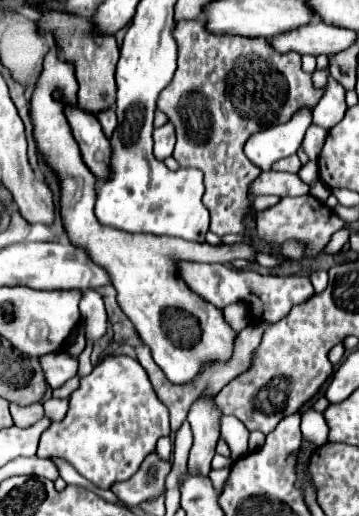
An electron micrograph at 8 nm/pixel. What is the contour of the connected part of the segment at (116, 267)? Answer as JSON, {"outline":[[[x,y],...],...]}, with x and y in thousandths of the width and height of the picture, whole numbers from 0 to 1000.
{"outline":[[[145,89],[123,112],[123,136],[111,159],[89,186],[89,240],[95,267],[106,291],[123,298],[128,314],[156,329],[173,360],[167,384],[167,415],[189,450],[189,461],[234,477],[251,488],[251,500],[279,512],[312,539],[312,554],[329,566],[329,589],[340,605],[362,616],[379,643],[401,659],[401,667],[423,678],[429,702],[451,713],[462,733],[479,744],[518,744],[574,713],[574,705],[641,698],[652,682],[652,659],[663,643],[630,624],[618,601],[591,593],[540,570],[485,527],[496,504],[540,504],[540,508],[618,508],[641,512],[657,500],[713,508],[719,488],[752,492],[780,488],[802,504],[841,504],[858,492],[858,473],[830,465],[791,469],[786,477],[741,473],[735,465],[702,465],[696,473],[618,473],[585,477],[574,469],[524,469],[479,457],[429,457],[429,453],[357,453],[345,446],[323,446],[306,438],[284,438],[262,419],[267,391],[267,341],[245,329],[217,291],[217,279],[195,256],[189,233],[173,217],[173,202],[145,190],[150,174],[173,174],[184,198],[212,198],[212,151],[206,132],[167,116],[162,93]]]}

